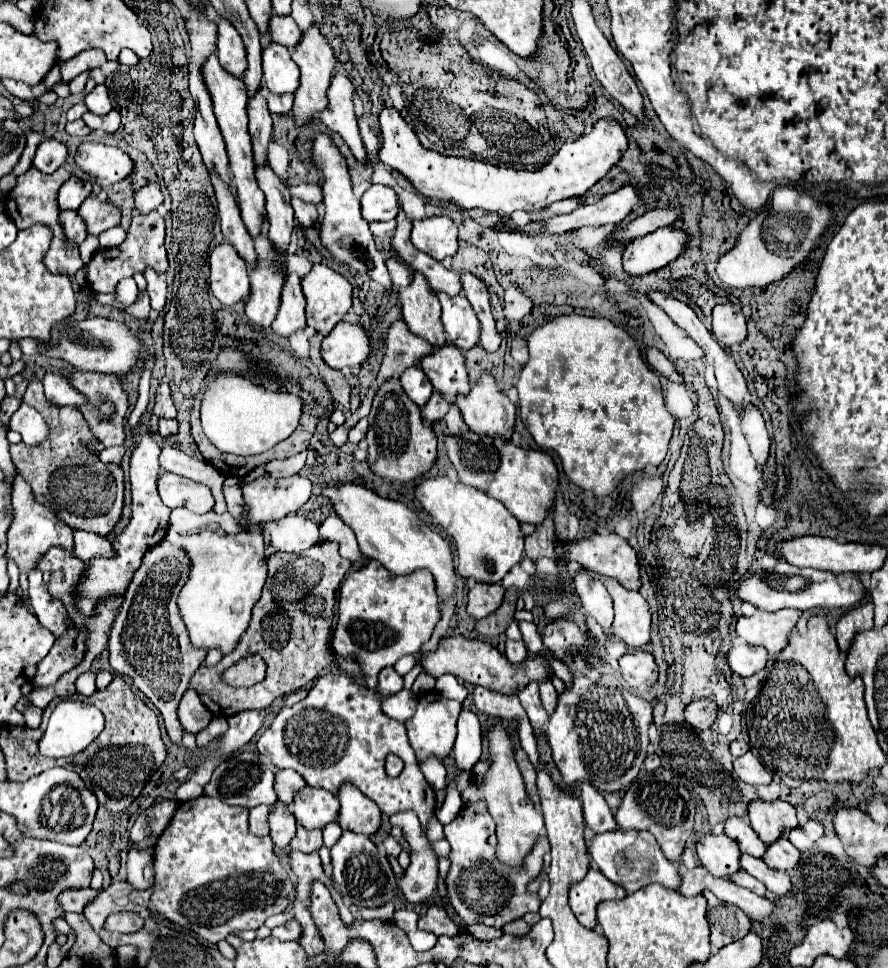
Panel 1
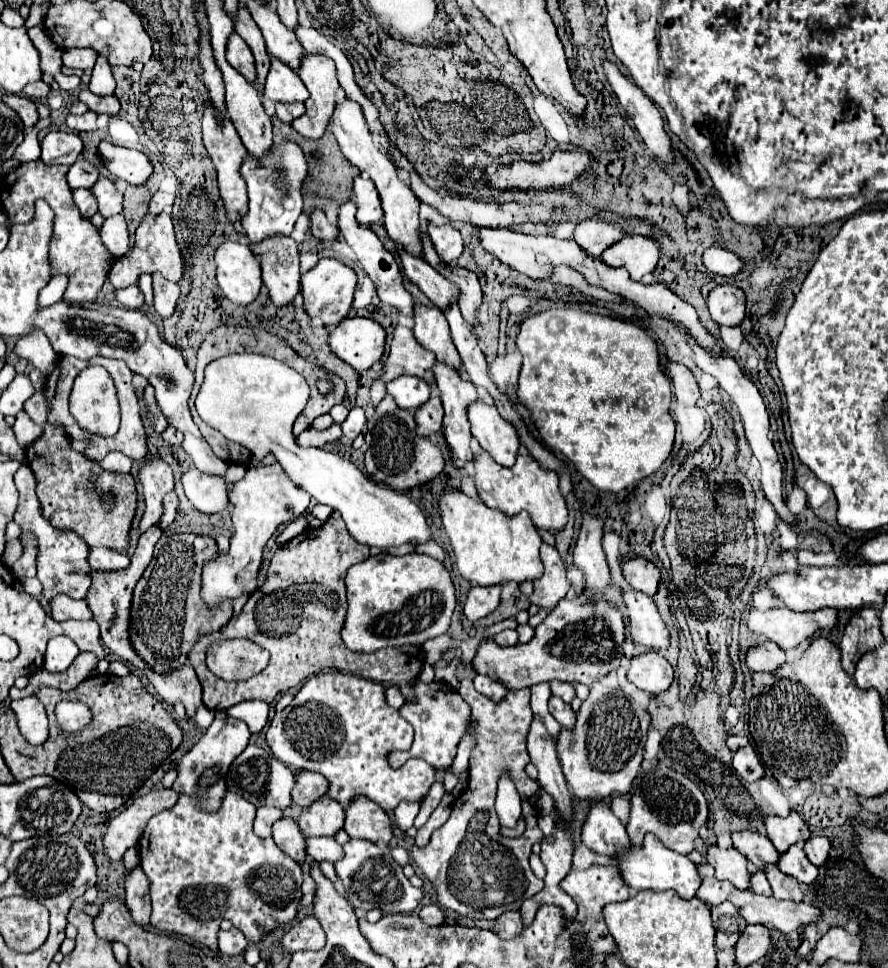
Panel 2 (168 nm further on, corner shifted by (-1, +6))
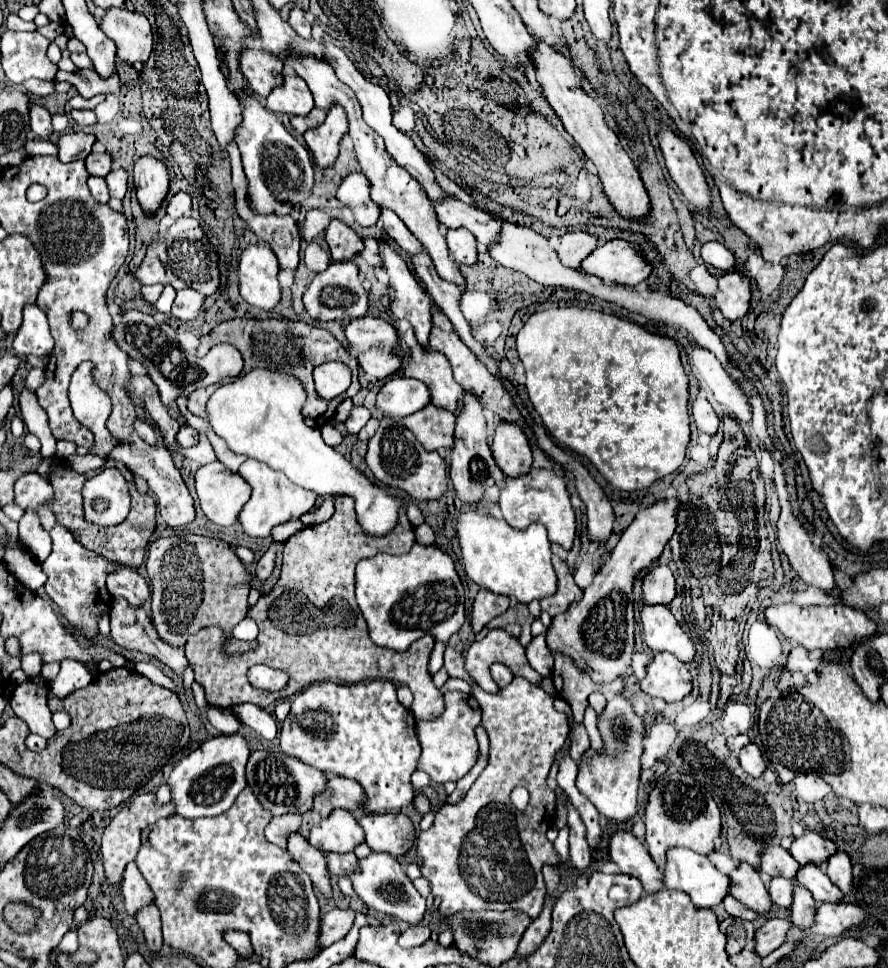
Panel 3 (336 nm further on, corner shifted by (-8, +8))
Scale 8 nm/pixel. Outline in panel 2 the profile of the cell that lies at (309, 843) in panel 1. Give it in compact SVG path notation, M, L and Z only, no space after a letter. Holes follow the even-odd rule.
M306 838L308 854L320 864L330 862L336 864L342 858L342 846L334 838Z

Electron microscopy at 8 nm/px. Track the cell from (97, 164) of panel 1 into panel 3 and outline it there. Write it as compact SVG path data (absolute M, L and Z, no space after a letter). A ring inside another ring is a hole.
M141 156L133 168L133 182L137 188L137 200L145 212L155 212L169 190L167 168L153 156Z

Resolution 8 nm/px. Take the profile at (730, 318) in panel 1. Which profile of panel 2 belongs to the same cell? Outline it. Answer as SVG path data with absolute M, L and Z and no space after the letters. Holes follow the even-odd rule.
M722 284L708 294L708 308L720 326L738 326L744 318L744 292L736 286Z

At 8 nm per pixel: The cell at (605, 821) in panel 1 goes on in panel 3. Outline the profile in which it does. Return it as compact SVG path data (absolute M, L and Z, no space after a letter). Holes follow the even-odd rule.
M617 828L609 836L609 858L621 868L621 872L641 880L645 892L661 890L661 872L651 860L645 844L637 840L629 830Z

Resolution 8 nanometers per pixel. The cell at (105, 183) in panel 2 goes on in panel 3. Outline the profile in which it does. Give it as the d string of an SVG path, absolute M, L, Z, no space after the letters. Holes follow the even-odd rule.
M123 168L111 170L111 172L105 176L105 182L107 182L107 186L109 186L111 198L123 200L125 192L127 192L127 172L125 172Z

